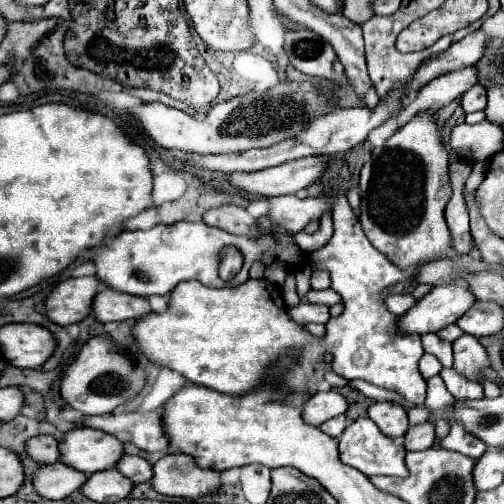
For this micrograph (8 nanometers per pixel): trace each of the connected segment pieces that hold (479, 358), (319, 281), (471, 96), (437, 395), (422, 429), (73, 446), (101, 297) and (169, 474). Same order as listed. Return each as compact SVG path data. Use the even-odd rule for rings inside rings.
M463 334L453 342L453 368L473 382L483 382L483 368L489 368L489 356L477 338L471 334Z
M313 270L311 274L311 288L313 290L327 290L331 284L329 272L327 270Z
M475 84L473 88L469 88L469 92L463 94L461 106L463 106L463 110L467 114L477 112L477 110L485 110L485 106L487 106L487 90L481 84Z
M433 376L427 380L427 400L425 400L425 408L429 410L441 410L441 408L449 408L449 404L453 404L453 396L449 394L449 390L445 388L445 382L439 376Z
M423 422L417 426L409 426L405 434L405 448L407 450L427 450L435 442L435 424Z
M73 428L61 436L59 452L63 464L83 474L93 474L113 468L123 454L123 444L95 428Z
M113 288L101 290L93 300L93 314L103 324L141 318L141 316L149 314L149 310L151 310L151 306L145 298L123 294Z
M167 454L153 466L151 486L165 496L193 500L217 492L221 488L219 476L215 470L199 468L191 456Z

